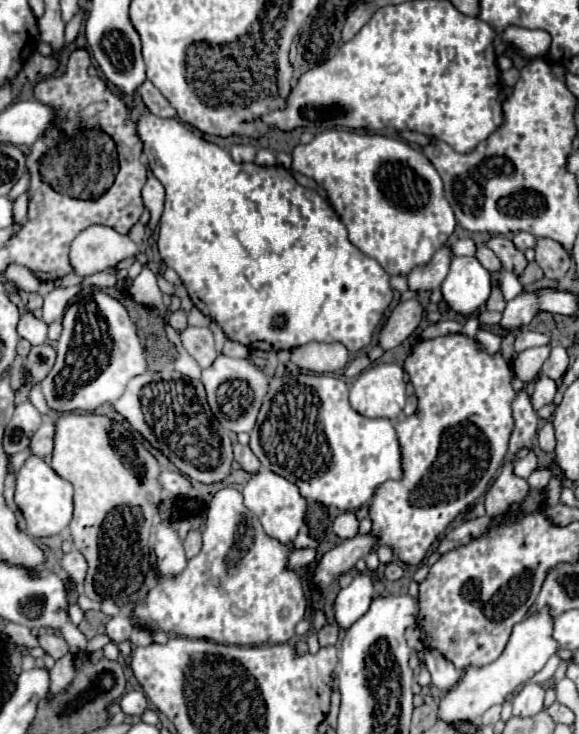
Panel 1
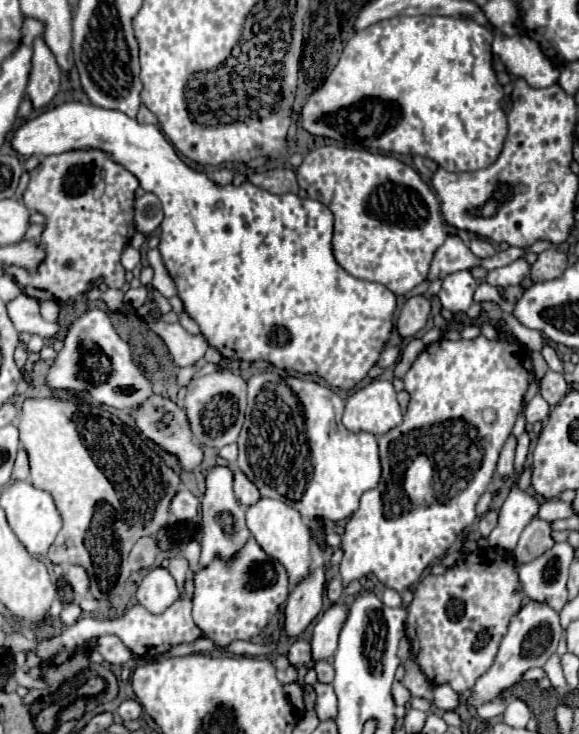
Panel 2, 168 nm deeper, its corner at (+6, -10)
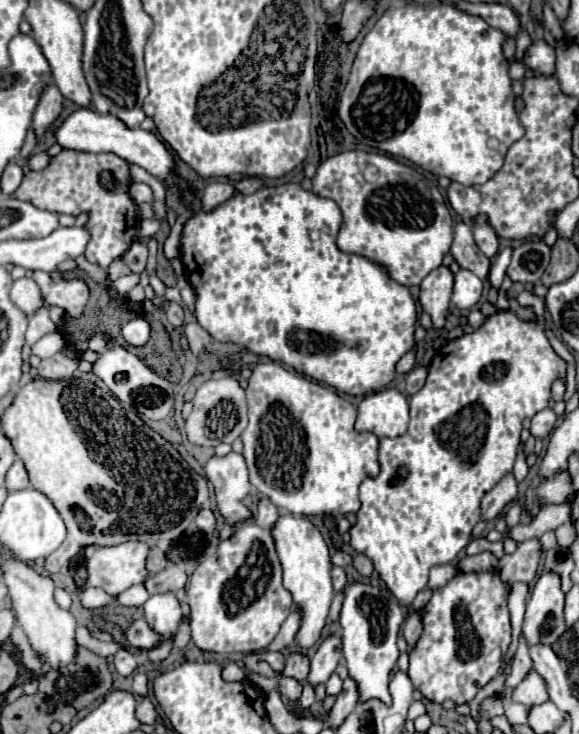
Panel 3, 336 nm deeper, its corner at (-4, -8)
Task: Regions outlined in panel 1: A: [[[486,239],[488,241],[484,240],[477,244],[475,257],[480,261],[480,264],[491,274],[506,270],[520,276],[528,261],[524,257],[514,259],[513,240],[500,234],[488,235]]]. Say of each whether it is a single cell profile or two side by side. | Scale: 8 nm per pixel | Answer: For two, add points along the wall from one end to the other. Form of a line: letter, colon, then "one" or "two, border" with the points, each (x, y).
A: two, border (482, 242), (499, 260), (503, 269)

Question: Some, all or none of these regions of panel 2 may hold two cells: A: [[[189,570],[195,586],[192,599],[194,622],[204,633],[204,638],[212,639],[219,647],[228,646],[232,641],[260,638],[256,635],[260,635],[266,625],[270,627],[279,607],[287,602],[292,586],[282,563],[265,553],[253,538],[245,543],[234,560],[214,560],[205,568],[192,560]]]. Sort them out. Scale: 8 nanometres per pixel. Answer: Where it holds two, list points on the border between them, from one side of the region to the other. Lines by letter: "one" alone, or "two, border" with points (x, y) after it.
A: one

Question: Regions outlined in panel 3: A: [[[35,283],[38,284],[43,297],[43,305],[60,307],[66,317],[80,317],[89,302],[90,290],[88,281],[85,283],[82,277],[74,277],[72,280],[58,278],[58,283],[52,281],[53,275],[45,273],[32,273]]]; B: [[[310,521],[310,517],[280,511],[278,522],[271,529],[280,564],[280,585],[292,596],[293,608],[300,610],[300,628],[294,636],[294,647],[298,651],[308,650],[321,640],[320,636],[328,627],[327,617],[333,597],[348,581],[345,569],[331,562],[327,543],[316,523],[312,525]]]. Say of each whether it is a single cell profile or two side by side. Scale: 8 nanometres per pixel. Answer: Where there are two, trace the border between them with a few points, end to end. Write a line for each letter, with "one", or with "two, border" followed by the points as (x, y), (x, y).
A: one
B: two, border (333, 565), (330, 568), (330, 578), (335, 592)

